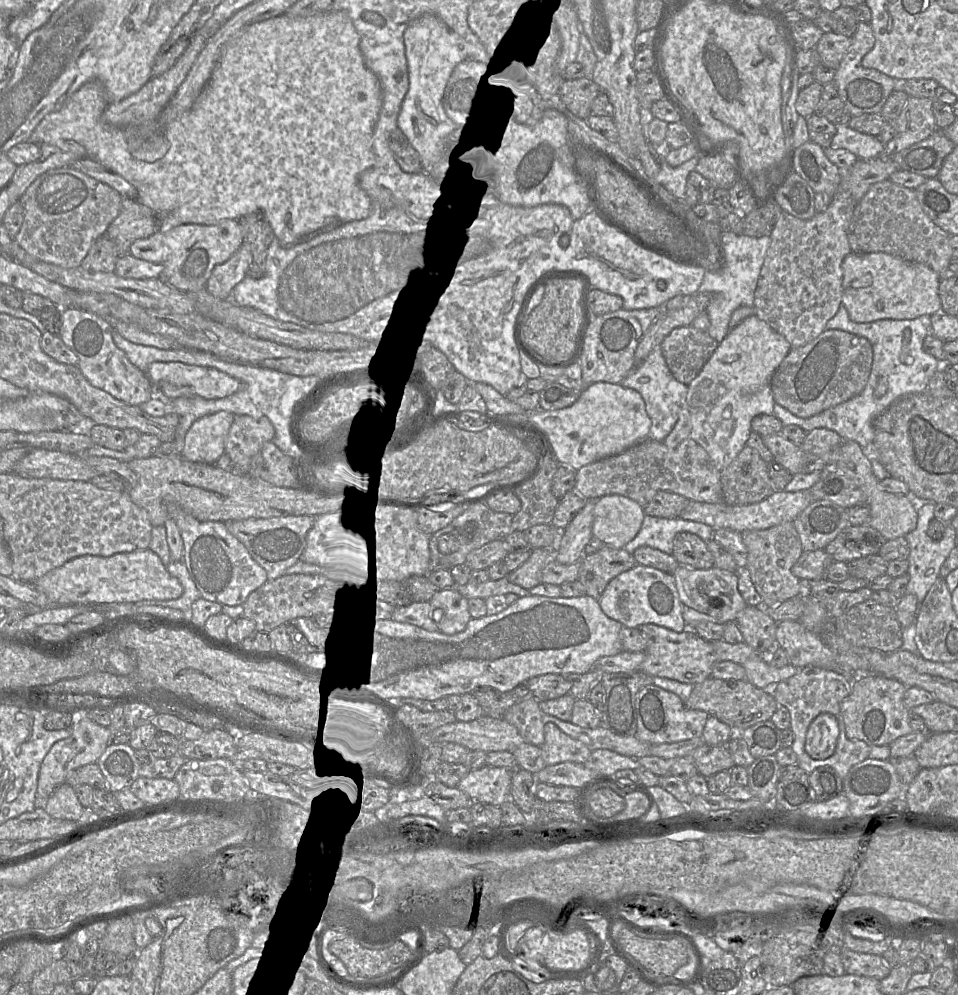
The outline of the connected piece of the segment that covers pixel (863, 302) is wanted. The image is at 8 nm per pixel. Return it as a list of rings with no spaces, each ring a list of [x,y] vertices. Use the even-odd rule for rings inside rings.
[[[850,252],[842,262],[842,304],[851,321],[869,323],[881,319],[905,320],[933,315],[942,309],[940,275],[932,266],[884,252]]]

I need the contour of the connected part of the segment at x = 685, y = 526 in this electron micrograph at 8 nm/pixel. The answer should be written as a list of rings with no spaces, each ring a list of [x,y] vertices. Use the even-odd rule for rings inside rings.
[[[645,515],[638,534],[625,545],[624,549],[633,554],[637,548],[648,546],[672,554],[674,537],[680,532],[693,533],[707,542],[712,539],[714,530],[701,522]]]

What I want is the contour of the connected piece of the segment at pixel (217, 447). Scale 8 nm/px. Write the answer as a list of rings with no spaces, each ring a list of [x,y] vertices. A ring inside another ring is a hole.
[[[219,411],[193,422],[184,438],[182,456],[193,462],[215,464],[225,452],[225,443],[235,415]]]

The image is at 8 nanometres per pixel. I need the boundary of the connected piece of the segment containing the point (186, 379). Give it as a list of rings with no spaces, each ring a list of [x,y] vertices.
[[[178,361],[153,362],[148,368],[148,378],[158,388],[165,400],[182,396],[198,395],[205,399],[218,399],[234,394],[241,389],[241,382],[216,368],[189,365]]]

